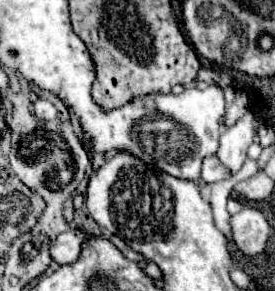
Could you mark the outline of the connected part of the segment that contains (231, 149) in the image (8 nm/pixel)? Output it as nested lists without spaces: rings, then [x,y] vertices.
[[[250,111],[234,125],[222,129],[220,147],[216,155],[226,167],[230,167],[230,171],[234,173],[240,171],[242,163],[246,161],[246,151],[254,143],[256,129],[258,129],[258,119]]]

